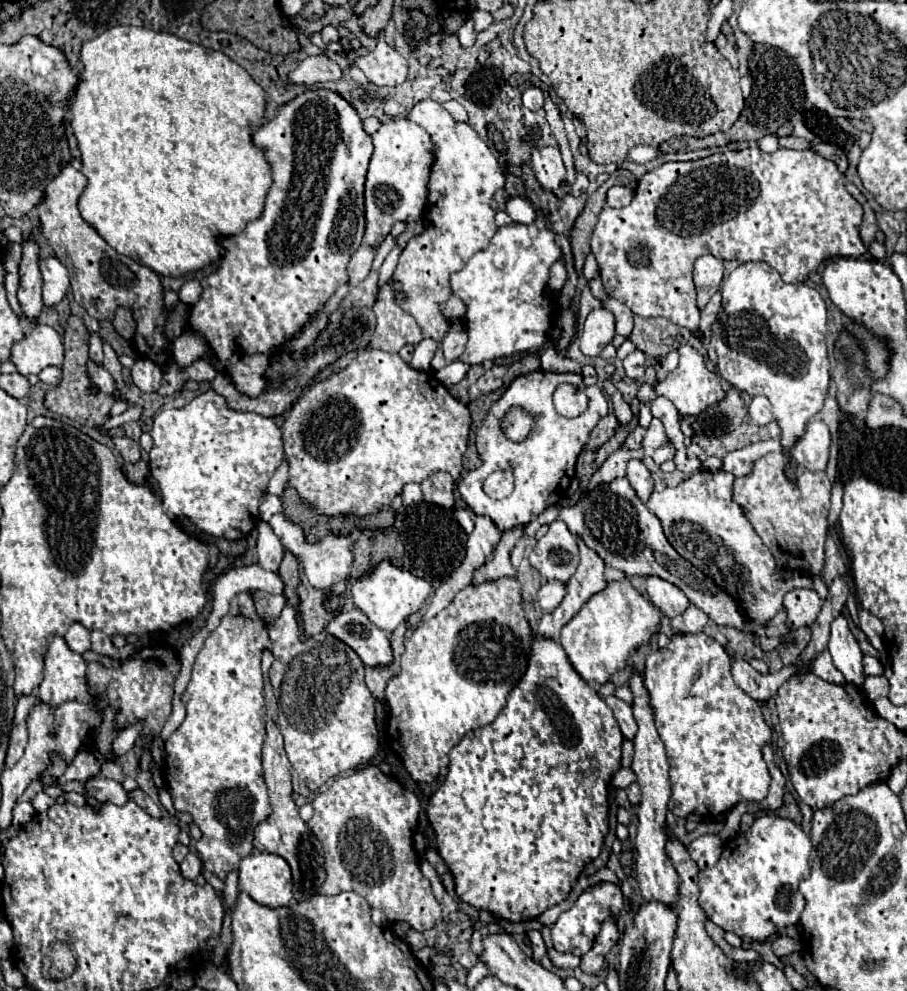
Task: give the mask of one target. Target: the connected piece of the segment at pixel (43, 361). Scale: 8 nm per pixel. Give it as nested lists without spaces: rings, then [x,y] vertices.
[[[34,324],[26,336],[14,344],[10,360],[24,376],[40,374],[46,366],[60,366],[64,362],[62,336],[44,324]]]

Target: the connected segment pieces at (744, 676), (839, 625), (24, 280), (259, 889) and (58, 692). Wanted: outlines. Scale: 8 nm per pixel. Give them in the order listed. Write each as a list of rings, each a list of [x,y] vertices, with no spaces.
[[[734,660],[732,664],[732,676],[734,682],[756,702],[768,702],[770,698],[776,696],[778,688],[790,678],[794,676],[796,666],[784,666],[780,672],[776,674],[760,674],[758,670],[754,670],[746,660]]]
[[[838,614],[830,624],[830,642],[828,652],[832,654],[834,666],[846,676],[846,682],[856,686],[864,684],[862,674],[862,652],[858,648],[856,638],[852,636],[844,614]]]
[[[30,238],[22,242],[22,260],[20,260],[20,286],[18,286],[18,300],[22,304],[24,316],[34,322],[42,304],[42,276],[38,270],[38,244]]]
[[[254,852],[240,862],[240,890],[262,906],[288,906],[292,900],[290,866],[278,854]]]
[[[54,638],[54,642],[50,644],[50,648],[48,648],[48,652],[46,652],[46,668],[44,668],[44,680],[42,680],[42,684],[38,686],[38,698],[44,702],[44,704],[48,704],[48,706],[52,706],[52,708],[56,708],[56,706],[60,706],[62,702],[68,702],[68,700],[76,700],[76,702],[84,702],[84,704],[90,704],[92,706],[92,702],[94,702],[94,706],[96,706],[96,698],[88,692],[88,680],[86,680],[86,662],[84,662],[84,658],[80,656],[80,654],[76,654],[76,652],[72,652],[68,646],[66,646],[66,642],[64,642],[64,638]]]

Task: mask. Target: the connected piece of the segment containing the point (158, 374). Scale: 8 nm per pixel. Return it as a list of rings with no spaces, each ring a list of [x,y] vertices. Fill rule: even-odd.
[[[138,360],[132,366],[132,380],[134,384],[142,390],[142,392],[156,392],[160,388],[160,380],[162,380],[162,370],[150,362],[150,360]]]

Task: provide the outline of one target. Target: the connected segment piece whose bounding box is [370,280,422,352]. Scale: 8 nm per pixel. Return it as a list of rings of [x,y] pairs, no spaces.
[[[390,280],[378,292],[374,304],[374,314],[378,318],[378,324],[370,348],[398,352],[404,344],[418,344],[422,340],[422,332],[416,320],[396,304],[394,298],[396,290],[400,290],[400,284]]]

